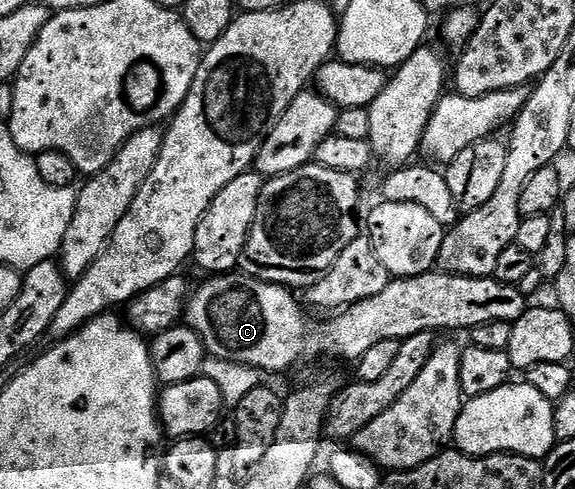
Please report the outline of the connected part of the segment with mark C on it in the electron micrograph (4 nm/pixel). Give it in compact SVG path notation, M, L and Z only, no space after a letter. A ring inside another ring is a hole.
M431 270L420 274L419 276L404 276L401 278L391 279L388 286L384 286L384 290L380 290L380 294L376 294L372 298L366 298L360 302L352 305L351 308L343 308L334 316L331 320L314 320L310 321L306 317L307 309L294 301L295 293L291 289L282 287L281 284L269 284L263 280L258 280L255 276L247 276L245 274L214 274L202 285L193 289L192 295L188 303L186 303L186 315L184 317L185 323L192 330L196 330L196 334L200 334L200 338L204 342L207 353L211 357L219 360L226 360L228 363L242 364L244 367L255 368L259 373L266 374L266 372L286 372L289 368L297 366L301 360L314 360L318 355L323 352L326 356L339 356L342 360L350 360L350 362L356 362L364 354L368 354L368 350L371 346L376 346L376 342L384 342L385 340L397 340L399 342L407 340L412 334L420 334L421 332L432 332L435 334L441 334L441 332L454 332L457 328L463 328L463 330L469 330L480 326L484 322L508 322L513 324L514 321L521 318L523 312L528 307L527 297L522 296L518 287L512 284L502 284L500 281L487 278L485 276L452 276L448 272L441 270Z

